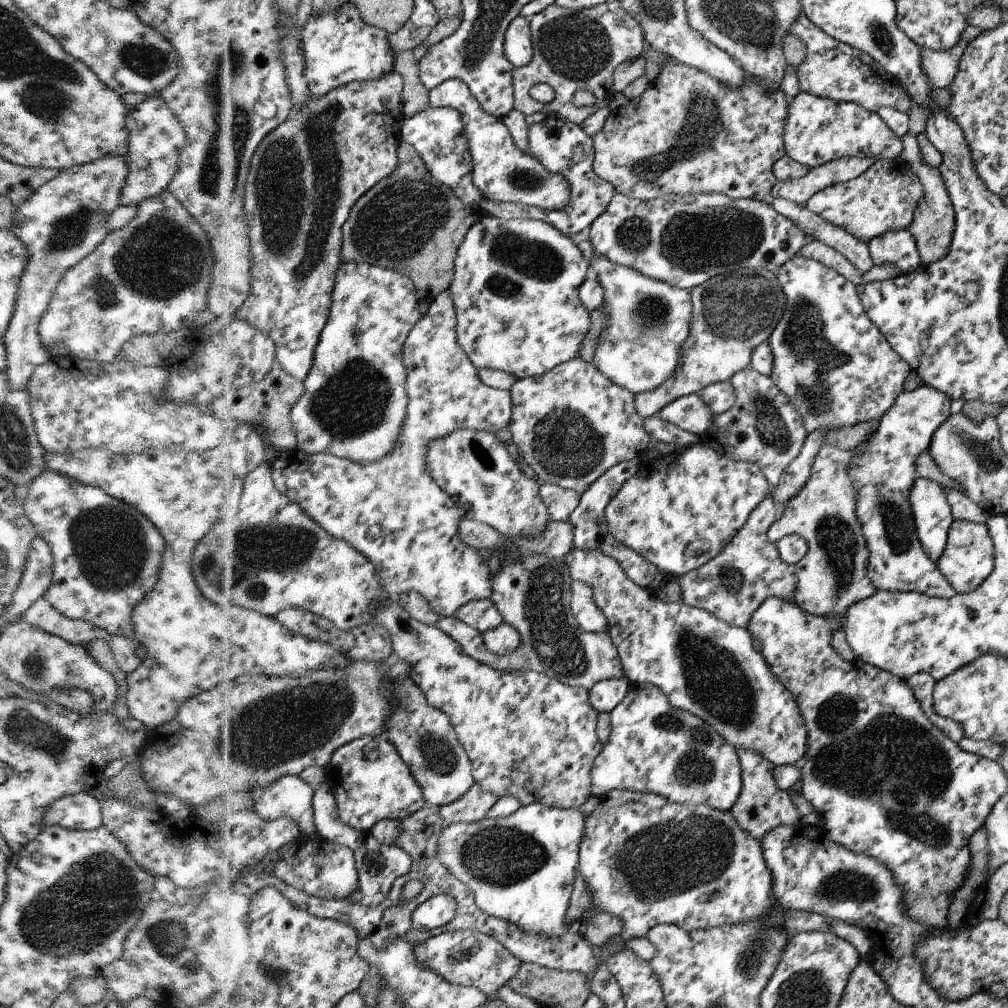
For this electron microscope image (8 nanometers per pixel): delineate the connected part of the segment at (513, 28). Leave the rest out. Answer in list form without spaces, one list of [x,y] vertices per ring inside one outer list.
[[[518,16],[505,33],[505,55],[516,68],[528,66],[533,59],[529,20]]]

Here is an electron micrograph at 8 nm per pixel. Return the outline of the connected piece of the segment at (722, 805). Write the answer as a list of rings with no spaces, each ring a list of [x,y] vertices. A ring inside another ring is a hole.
[[[631,683],[624,700],[609,713],[610,736],[597,757],[593,769],[593,795],[605,799],[613,790],[654,793],[669,803],[708,804],[716,810],[730,811],[744,788],[741,755],[738,746],[728,744],[713,726],[686,710],[679,710],[654,684]]]

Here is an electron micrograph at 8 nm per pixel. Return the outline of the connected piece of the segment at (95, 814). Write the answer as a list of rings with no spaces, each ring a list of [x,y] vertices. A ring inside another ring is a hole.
[[[83,792],[62,796],[42,816],[42,828],[51,824],[66,830],[94,830],[102,825],[99,800]]]

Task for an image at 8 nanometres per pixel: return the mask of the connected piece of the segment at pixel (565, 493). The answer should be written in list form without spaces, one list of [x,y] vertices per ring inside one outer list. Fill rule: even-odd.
[[[543,483],[541,495],[554,521],[568,521],[570,514],[580,504],[581,495],[572,489],[565,489],[552,483]]]

